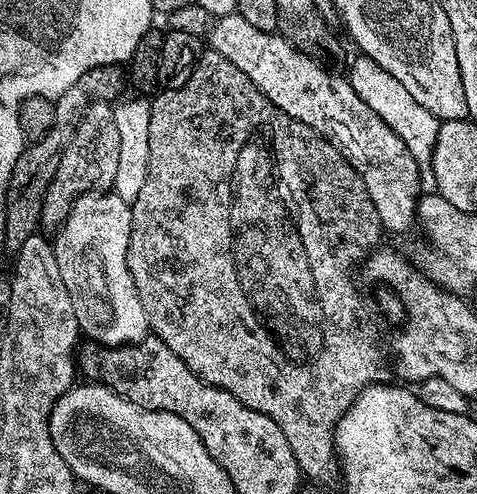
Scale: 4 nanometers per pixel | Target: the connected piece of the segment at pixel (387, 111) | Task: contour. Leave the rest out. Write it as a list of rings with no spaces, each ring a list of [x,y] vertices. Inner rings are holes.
[[[363,54],[356,56],[350,68],[350,73],[347,73],[346,76],[351,82],[351,88],[402,138],[403,144],[410,150],[411,156],[420,168],[421,189],[428,194],[435,193],[437,182],[433,173],[432,160],[441,121],[431,114],[430,110],[426,110],[424,106],[419,105],[411,97],[406,86],[403,86],[402,82],[399,82],[398,78],[394,78],[389,71],[384,70],[382,66],[378,66],[369,56]]]

